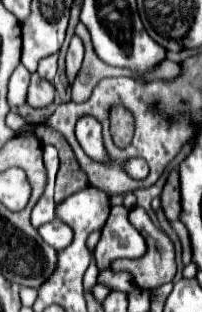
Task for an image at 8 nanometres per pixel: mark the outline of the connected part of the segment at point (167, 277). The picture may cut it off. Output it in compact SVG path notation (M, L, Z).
M139 206L129 212L129 220L145 236L149 250L143 258L137 258L137 260L119 258L111 264L111 268L129 270L133 274L137 288L155 290L155 288L171 282L177 272L177 264L175 264L175 248L173 248L173 242L169 240L169 236L163 234L161 230L157 230L153 226L151 218L147 216L147 212Z

